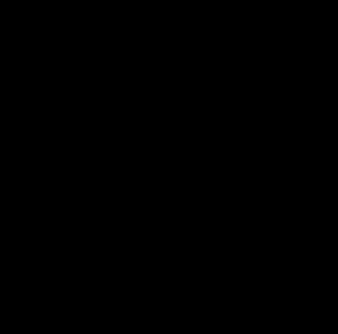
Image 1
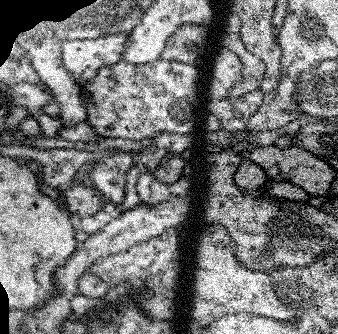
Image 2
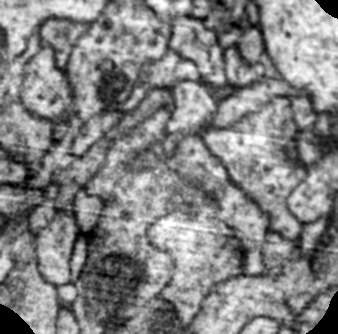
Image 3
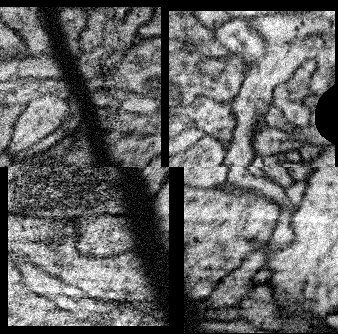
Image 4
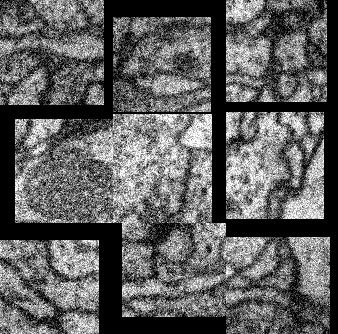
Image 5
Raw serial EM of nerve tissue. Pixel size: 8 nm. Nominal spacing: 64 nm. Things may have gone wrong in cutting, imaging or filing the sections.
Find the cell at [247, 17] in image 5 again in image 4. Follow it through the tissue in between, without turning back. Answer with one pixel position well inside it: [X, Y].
[209, 67]

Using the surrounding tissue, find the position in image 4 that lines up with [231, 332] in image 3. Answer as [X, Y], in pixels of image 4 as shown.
[100, 293]

